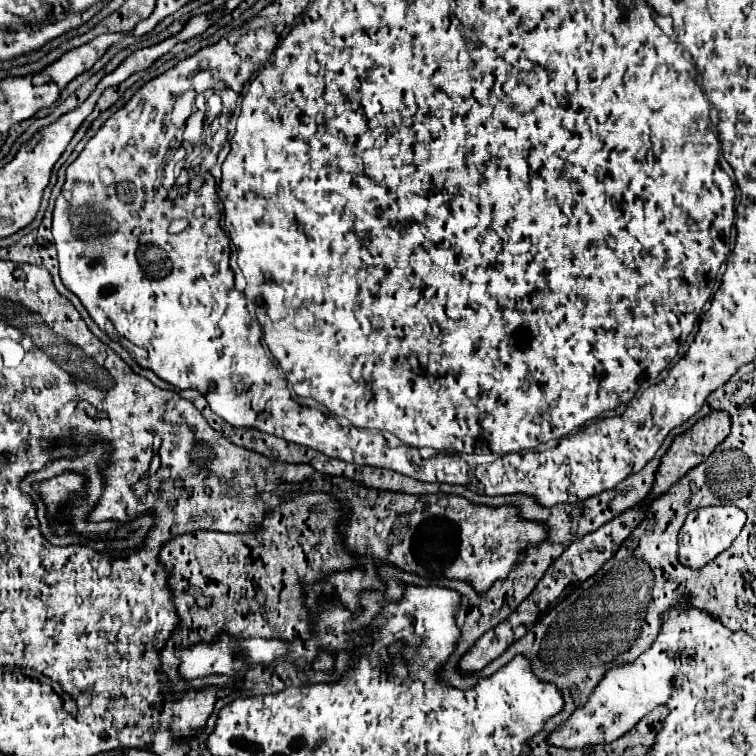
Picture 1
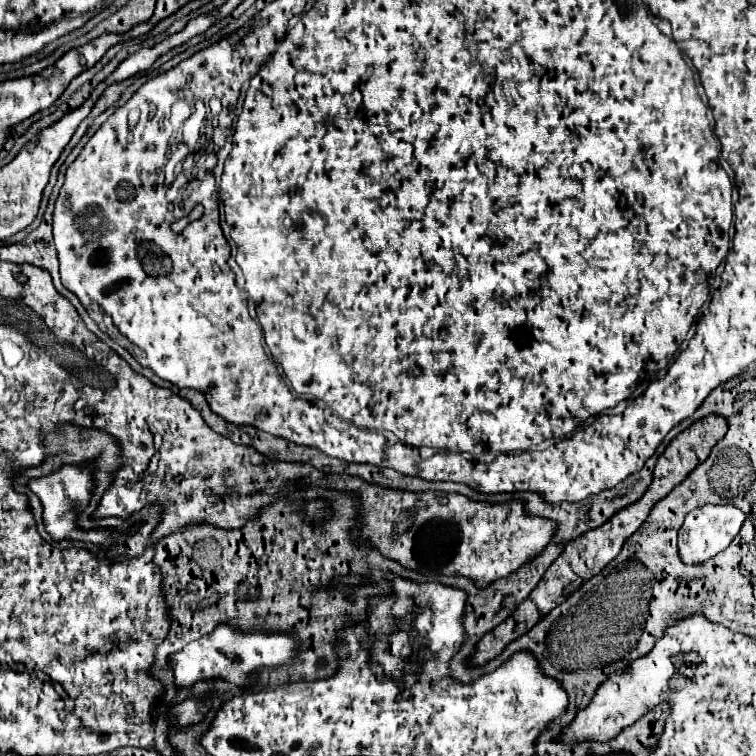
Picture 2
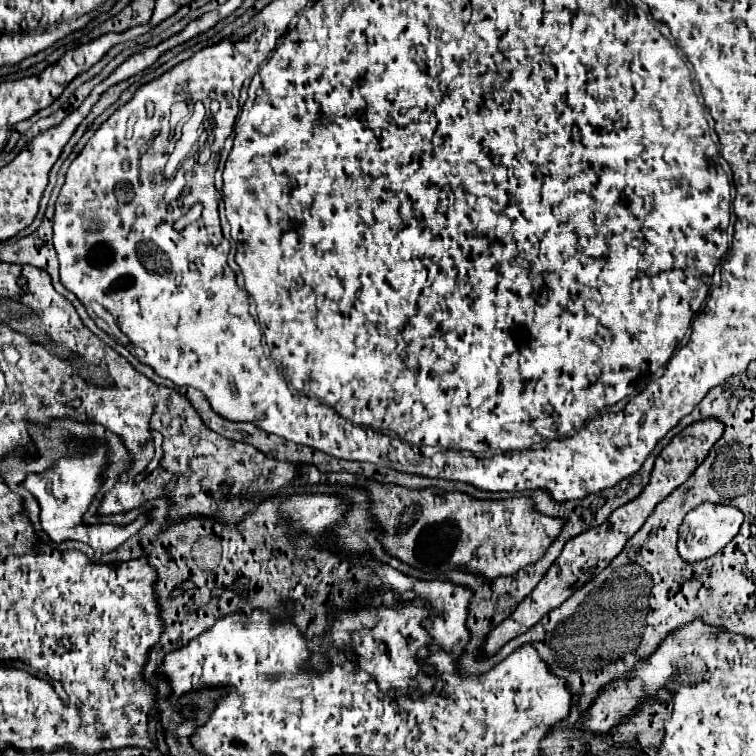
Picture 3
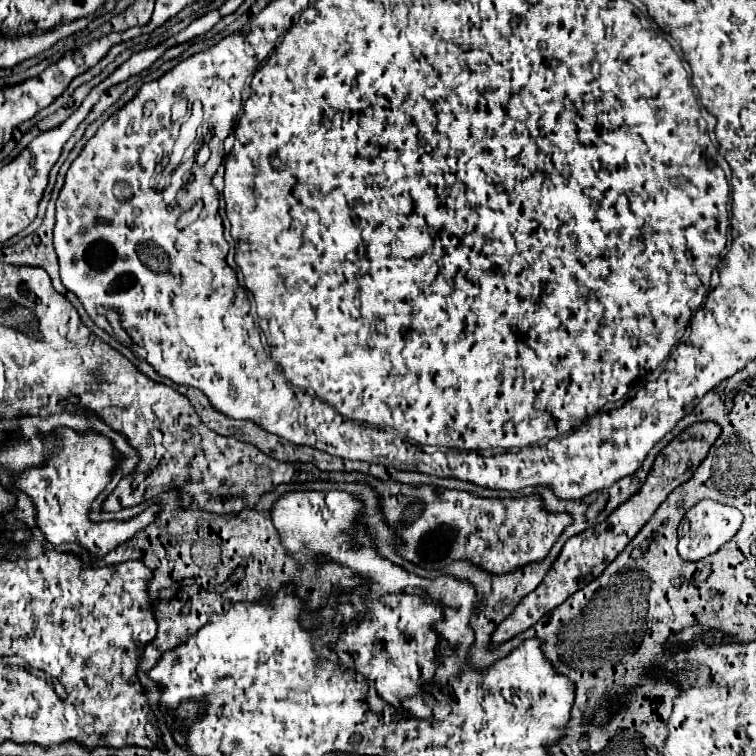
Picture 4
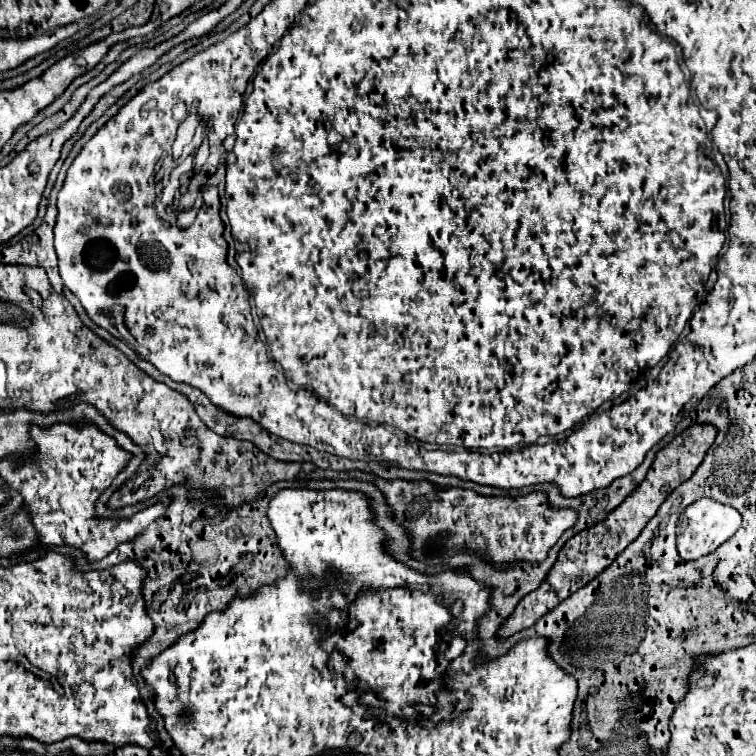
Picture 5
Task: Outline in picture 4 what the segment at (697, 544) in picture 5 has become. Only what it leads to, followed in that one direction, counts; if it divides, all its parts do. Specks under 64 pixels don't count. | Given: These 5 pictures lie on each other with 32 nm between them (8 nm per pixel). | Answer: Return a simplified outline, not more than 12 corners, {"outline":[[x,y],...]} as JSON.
{"outline":[[702,500],[678,526],[688,562],[718,552],[740,530],[742,512]]}

